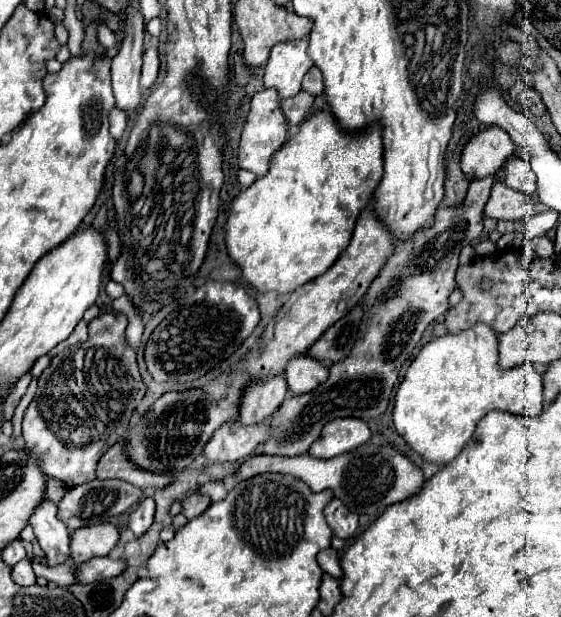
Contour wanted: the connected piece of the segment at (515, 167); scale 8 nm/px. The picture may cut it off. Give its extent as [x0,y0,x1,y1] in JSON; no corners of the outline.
[505,160,537,196]

